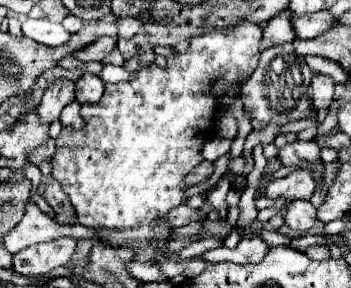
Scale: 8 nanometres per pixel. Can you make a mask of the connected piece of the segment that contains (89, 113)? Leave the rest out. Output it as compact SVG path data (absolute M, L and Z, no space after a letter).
M243 21L239 27L233 27L233 29L209 29L205 35L201 37L193 37L191 39L191 45L189 45L189 51L187 53L179 53L177 57L171 57L167 61L167 69L161 69L157 65L151 65L151 67L143 67L139 69L137 73L131 75L131 81L127 83L117 83L117 85L107 85L105 87L105 93L101 97L99 103L93 103L93 105L83 105L81 107L81 115L85 117L87 125L85 129L81 131L75 131L71 127L65 127L59 137L57 137L57 151L53 155L53 177L57 183L61 183L63 191L67 193L71 205L75 207L77 211L77 221L95 229L99 233L99 241L105 241L109 245L131 245L135 251L137 251L137 257L135 261L151 261L151 263L163 263L167 259L171 259L171 255L165 253L165 245L167 241L171 239L171 231L173 227L171 225L155 225L155 221L161 221L161 217L165 217L167 211L171 211L173 207L181 205L183 201L183 195L185 195L185 185L183 185L183 177L203 161L201 157L201 147L205 143L207 137L211 137L213 133L213 123L215 123L215 113L219 109L219 99L223 97L223 93L235 83L239 81L239 77L243 79L249 79L249 75L255 71L257 67L257 61L259 61L259 43L261 43L261 27L255 25L255 23L249 23L249 21Z

